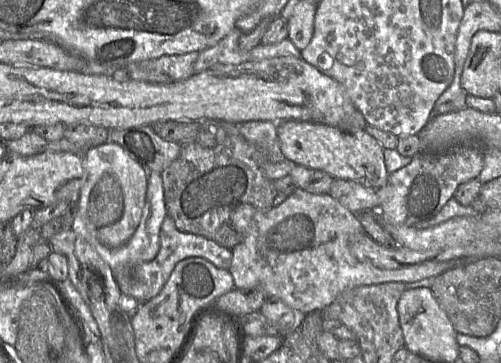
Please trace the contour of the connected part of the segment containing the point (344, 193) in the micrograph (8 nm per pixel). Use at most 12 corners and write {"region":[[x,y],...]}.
{"region":[[334,179],[328,194],[350,212],[379,208],[376,191]]}

